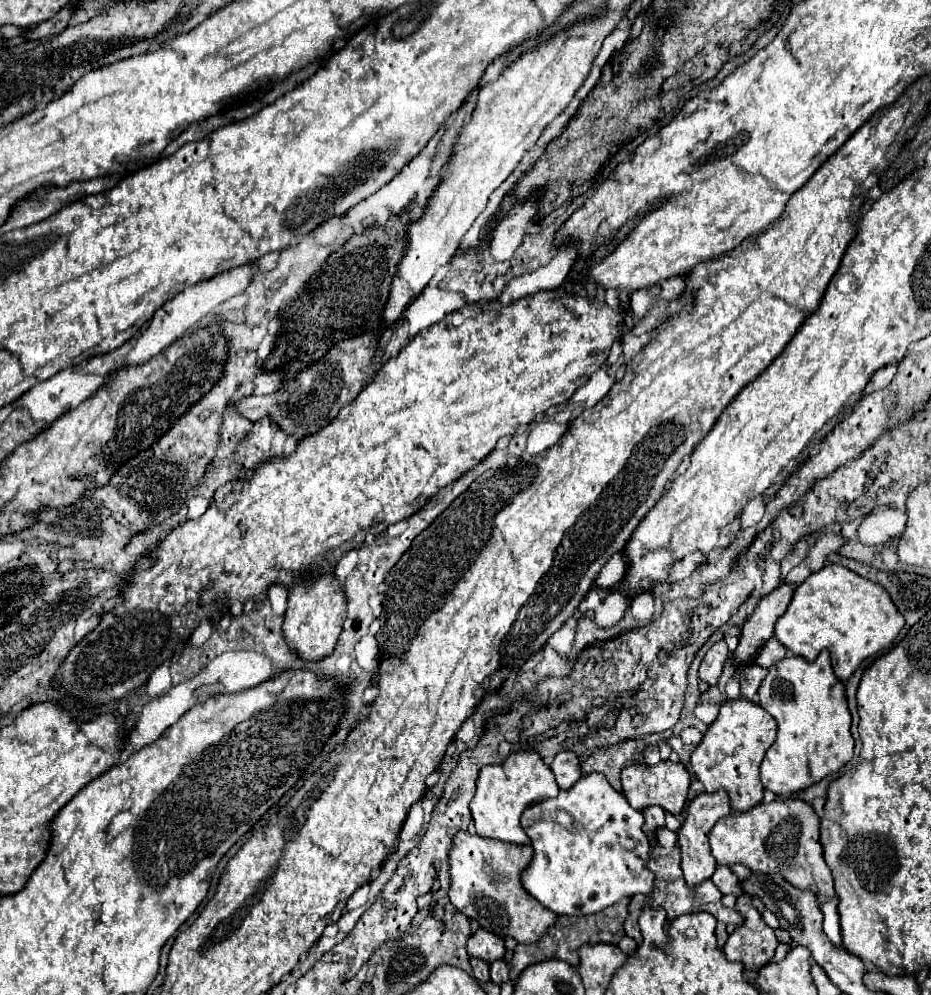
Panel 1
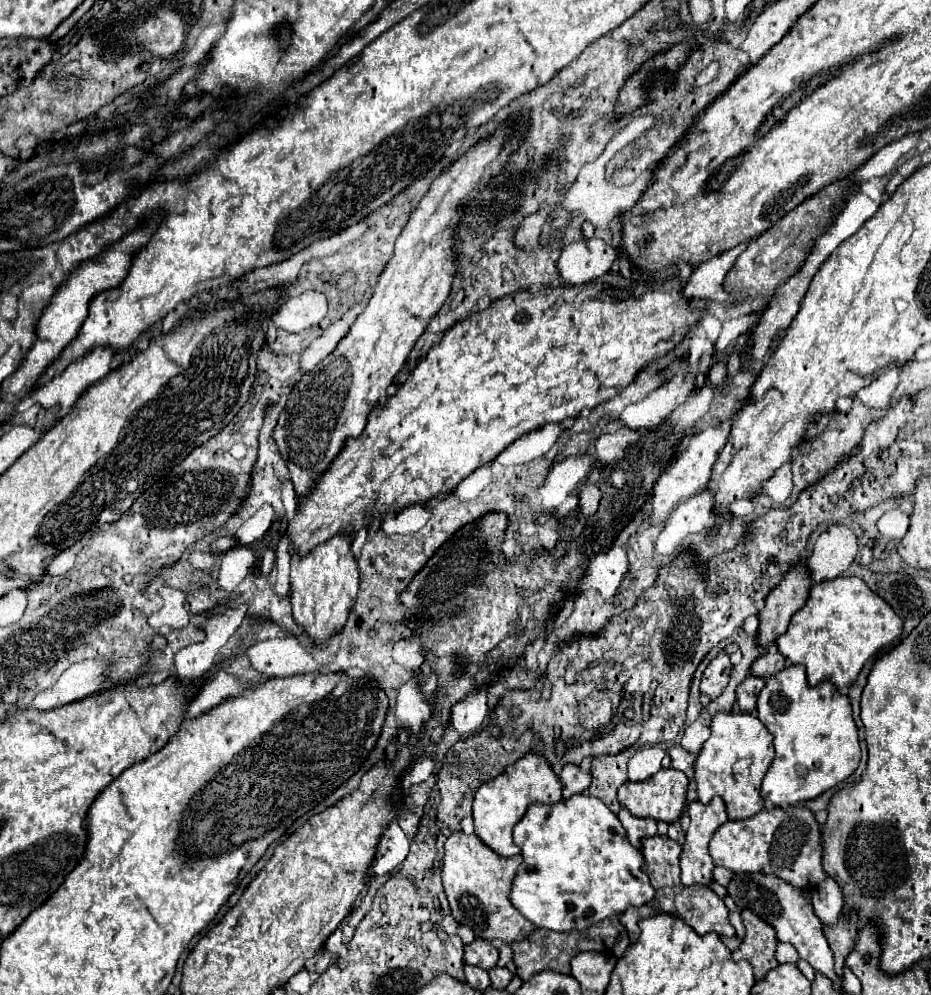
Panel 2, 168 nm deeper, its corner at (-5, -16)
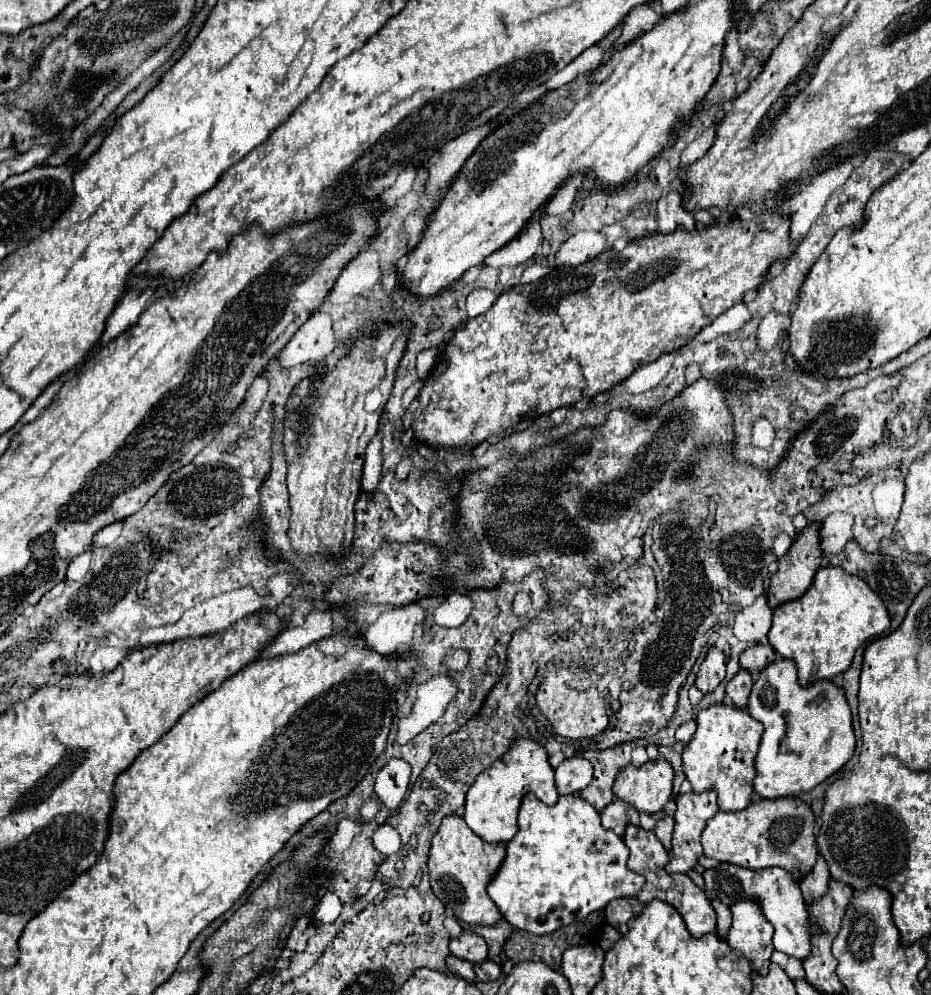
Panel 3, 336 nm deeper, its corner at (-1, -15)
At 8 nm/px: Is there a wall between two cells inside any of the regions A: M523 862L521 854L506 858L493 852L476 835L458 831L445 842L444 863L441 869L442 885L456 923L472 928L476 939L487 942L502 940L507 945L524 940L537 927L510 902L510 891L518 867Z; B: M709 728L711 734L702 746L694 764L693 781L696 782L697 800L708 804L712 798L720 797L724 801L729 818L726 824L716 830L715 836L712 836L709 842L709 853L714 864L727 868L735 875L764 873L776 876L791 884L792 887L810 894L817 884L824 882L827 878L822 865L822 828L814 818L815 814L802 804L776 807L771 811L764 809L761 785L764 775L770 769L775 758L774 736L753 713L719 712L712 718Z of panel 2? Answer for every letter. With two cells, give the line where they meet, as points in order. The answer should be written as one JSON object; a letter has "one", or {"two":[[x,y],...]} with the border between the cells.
{"A":"one","B":{"two":[[763,809],[743,819],[729,819]]}}

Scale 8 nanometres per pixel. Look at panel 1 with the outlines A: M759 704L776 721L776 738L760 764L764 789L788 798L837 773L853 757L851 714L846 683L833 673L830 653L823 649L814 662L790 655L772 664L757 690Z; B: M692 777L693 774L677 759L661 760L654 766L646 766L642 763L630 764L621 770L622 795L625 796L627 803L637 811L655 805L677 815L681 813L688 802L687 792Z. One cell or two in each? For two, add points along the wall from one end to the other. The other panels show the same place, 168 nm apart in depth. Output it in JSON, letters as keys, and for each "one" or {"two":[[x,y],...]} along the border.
{"A":"one","B":"one"}

